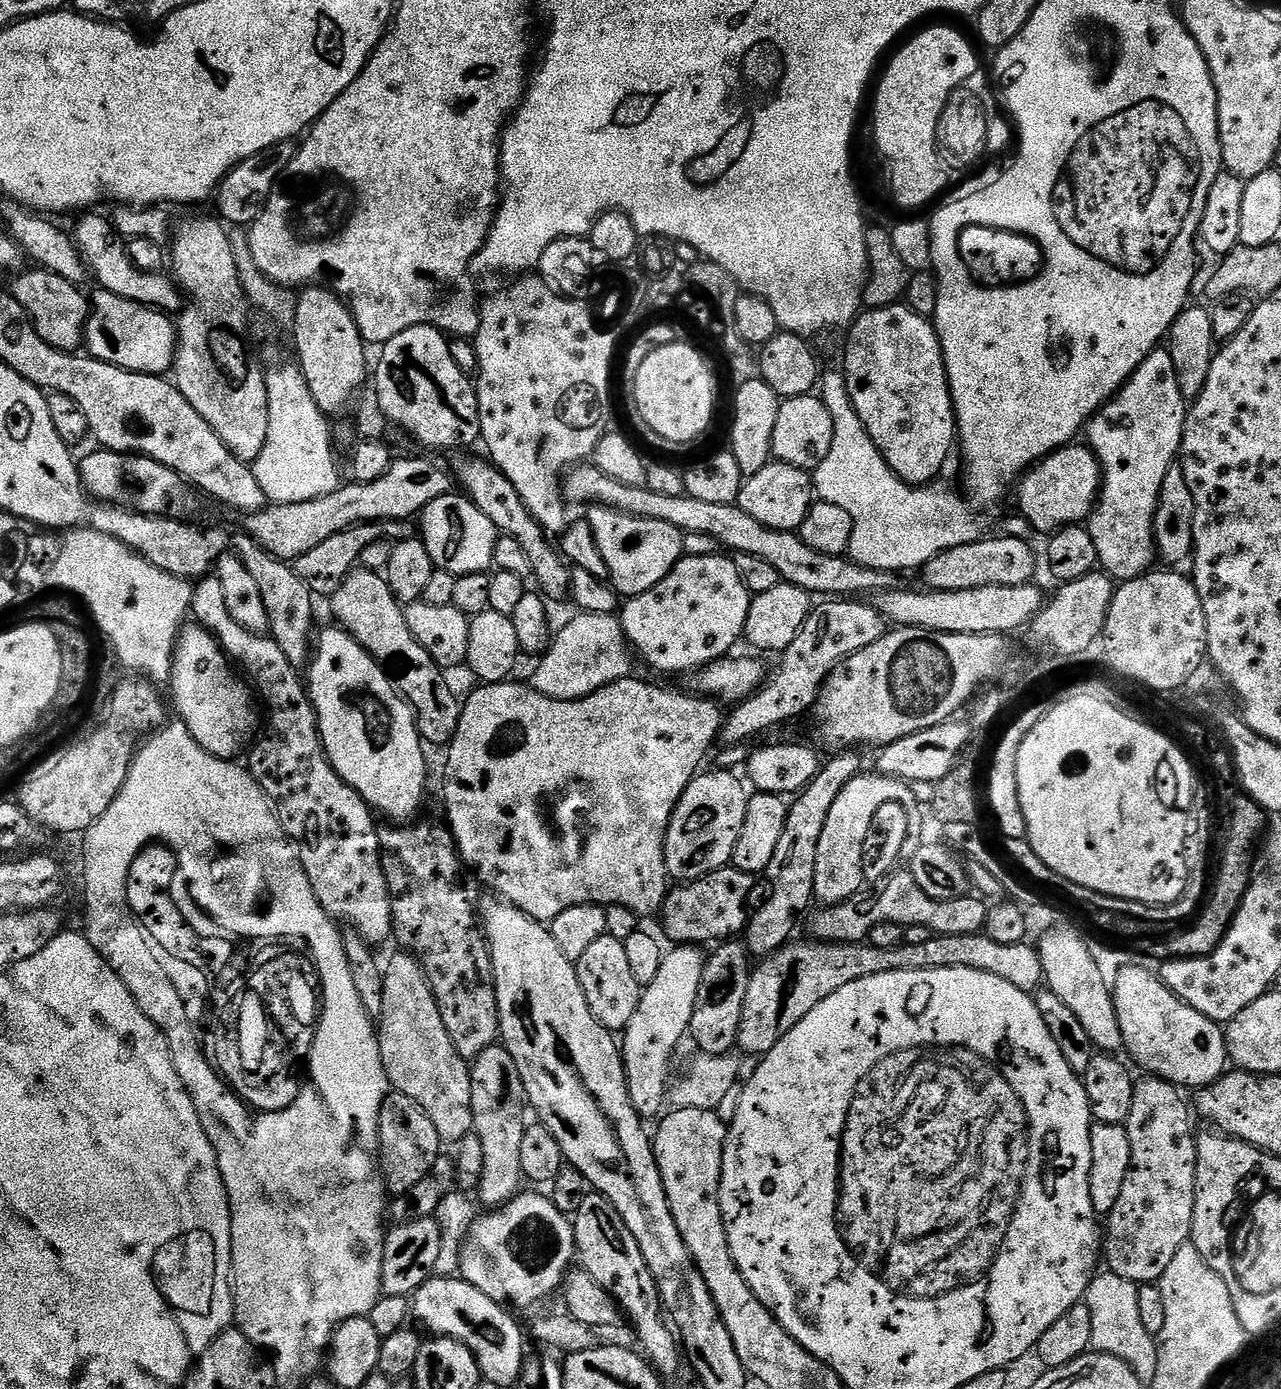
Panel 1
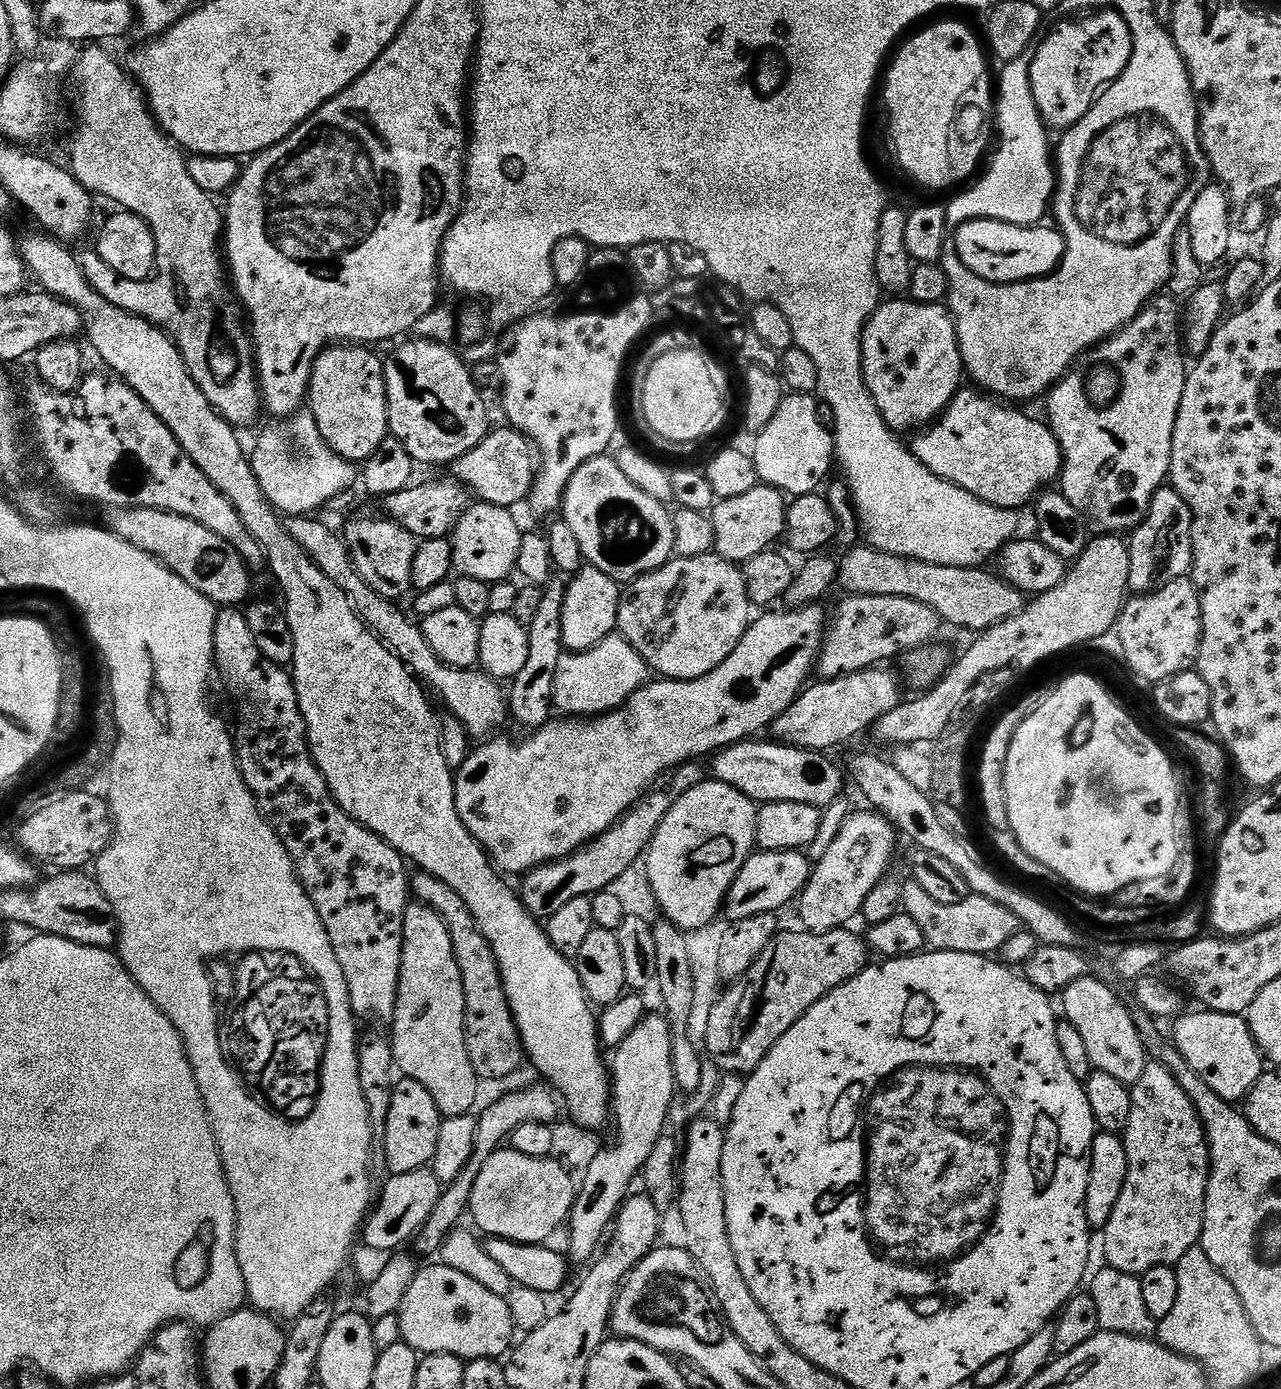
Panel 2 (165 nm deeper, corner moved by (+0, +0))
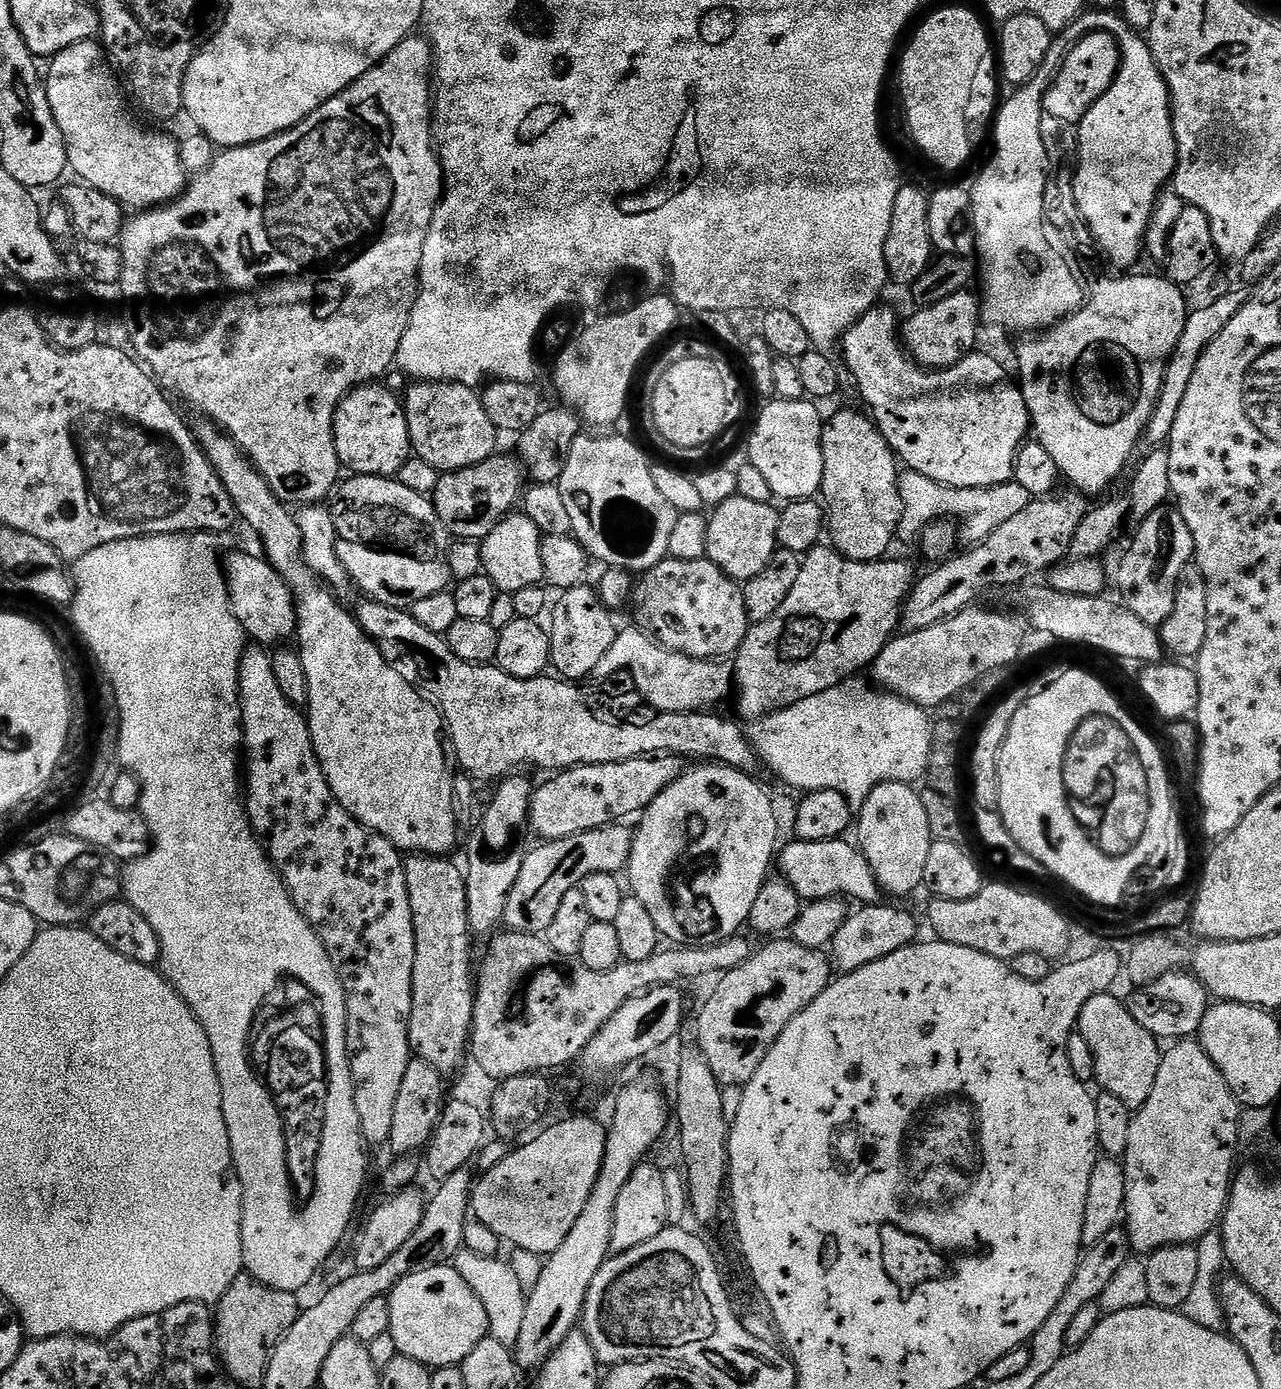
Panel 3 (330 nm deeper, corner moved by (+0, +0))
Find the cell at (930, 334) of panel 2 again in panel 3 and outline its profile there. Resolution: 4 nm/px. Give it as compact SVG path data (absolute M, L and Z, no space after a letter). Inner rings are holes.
M965 290L958 294L950 294L943 302L938 302L929 308L913 311L913 316L902 324L902 343L909 356L925 370L943 370L953 368L956 363L967 356L969 352L977 347L976 335L980 332L982 325L982 304L972 290Z

